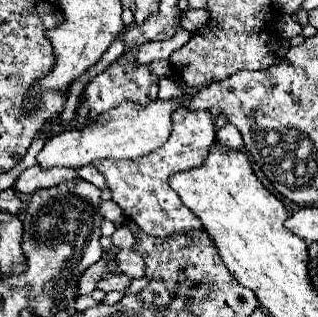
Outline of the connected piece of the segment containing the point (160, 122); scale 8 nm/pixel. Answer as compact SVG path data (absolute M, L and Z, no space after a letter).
M175 96L169 100L157 98L149 106L139 106L131 100L125 100L125 104L109 110L107 114L101 114L95 122L91 122L83 130L65 130L49 138L37 156L37 164L41 168L51 166L81 168L97 158L121 158L121 160L141 158L157 150L169 138L173 128L171 114L179 106L183 106L183 96Z

